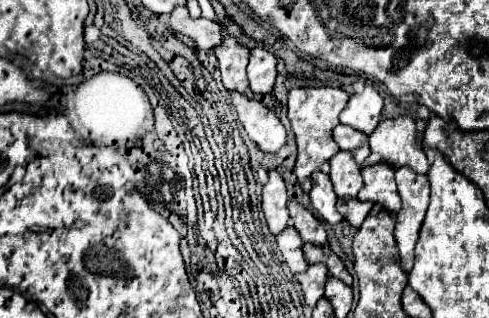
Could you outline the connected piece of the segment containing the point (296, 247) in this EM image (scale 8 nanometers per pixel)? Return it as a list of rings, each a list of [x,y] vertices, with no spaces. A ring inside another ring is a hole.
[[[286,227],[284,231],[280,231],[276,241],[292,273],[302,273],[308,269],[308,261],[304,259],[304,253],[302,253],[302,239],[294,227]]]

